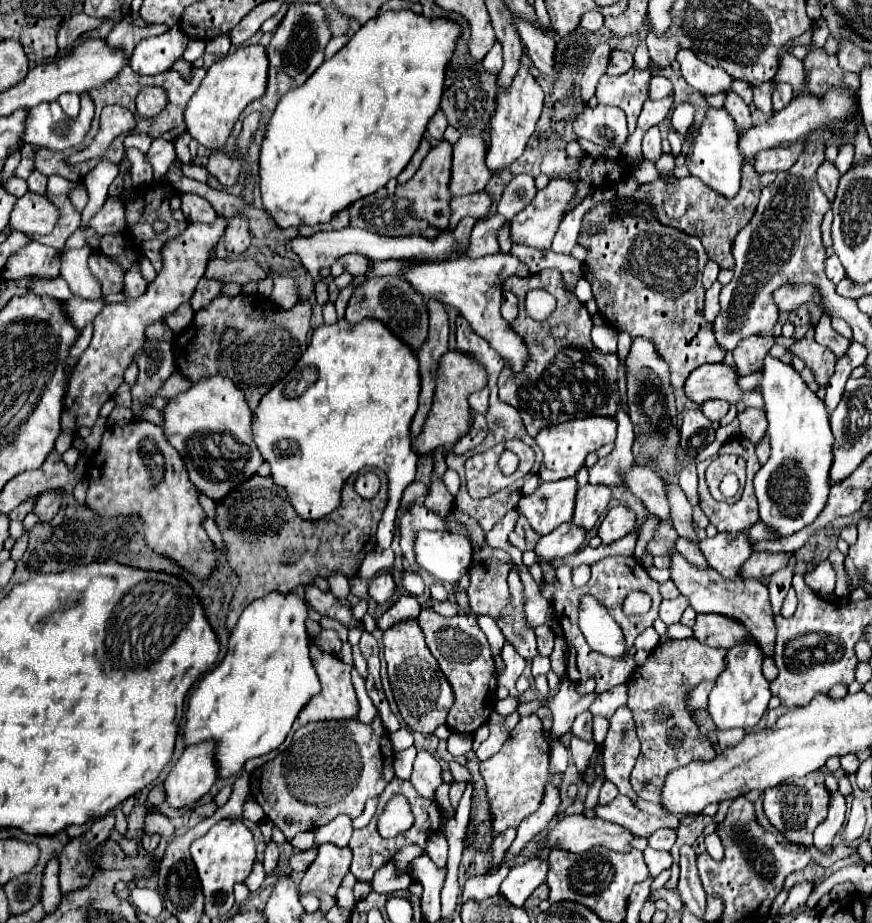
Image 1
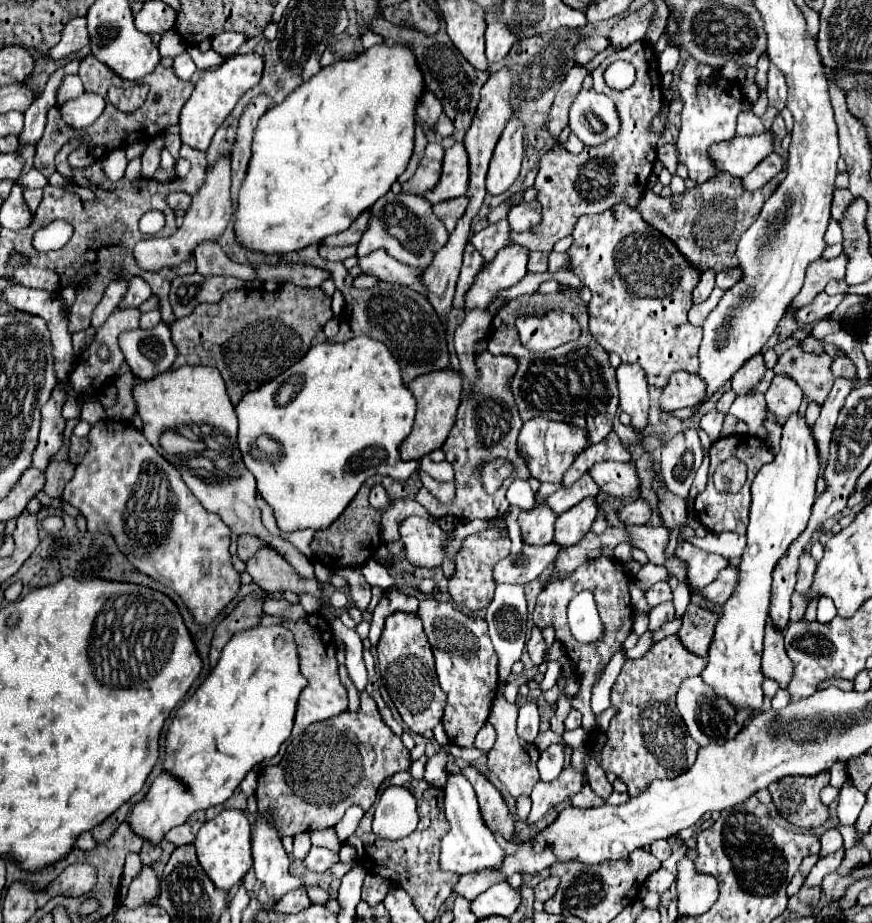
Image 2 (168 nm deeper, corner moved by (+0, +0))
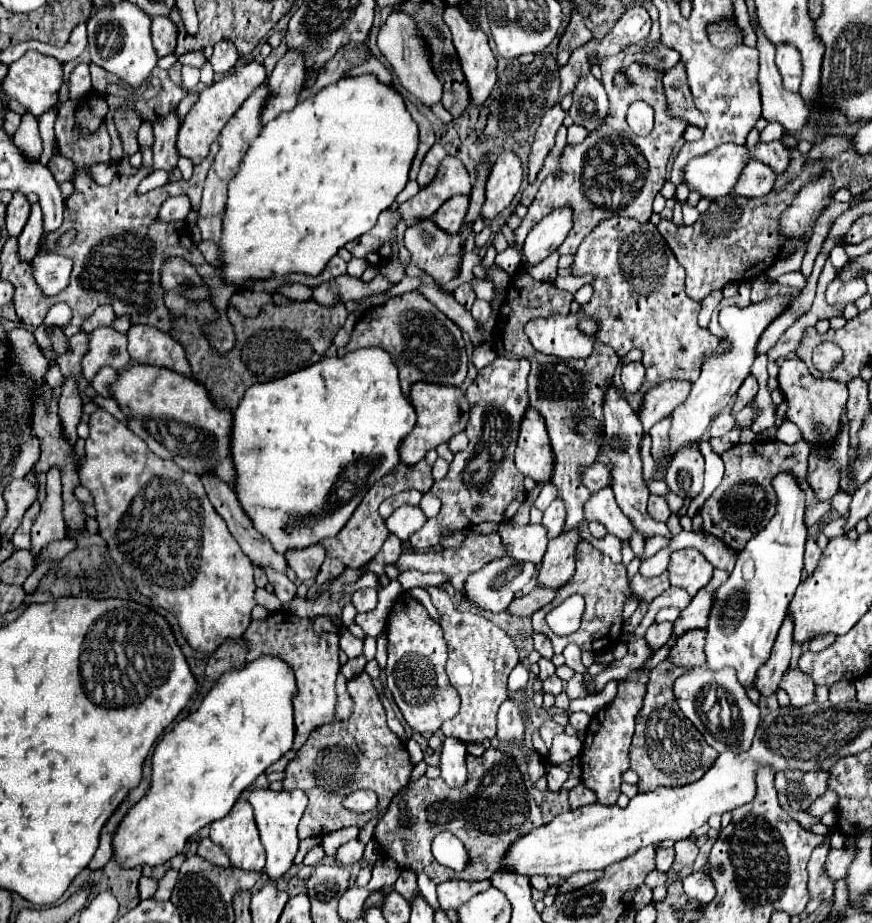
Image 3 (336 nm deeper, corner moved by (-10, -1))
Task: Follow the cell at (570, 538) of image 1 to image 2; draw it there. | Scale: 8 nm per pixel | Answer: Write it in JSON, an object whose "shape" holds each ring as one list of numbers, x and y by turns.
{"shape":[[549,542,545,548,521,548,519,554,499,560,493,568,493,580,497,584,525,584,539,578,557,556,559,548]]}

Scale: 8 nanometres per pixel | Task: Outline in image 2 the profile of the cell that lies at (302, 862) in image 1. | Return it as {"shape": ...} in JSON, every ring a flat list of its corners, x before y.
{"shape":[[313,846,303,862,309,870,327,872,331,866,335,866,339,862,339,854,335,854,333,850,327,850,327,848,315,848]]}

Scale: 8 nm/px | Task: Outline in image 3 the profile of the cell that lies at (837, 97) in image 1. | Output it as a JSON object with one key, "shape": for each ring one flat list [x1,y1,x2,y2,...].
{"shape":[[719,145,685,167,685,183,689,189,699,191,701,197,723,197,735,187,735,181,739,181,739,173,743,173,741,169,747,167,749,159,747,145]]}

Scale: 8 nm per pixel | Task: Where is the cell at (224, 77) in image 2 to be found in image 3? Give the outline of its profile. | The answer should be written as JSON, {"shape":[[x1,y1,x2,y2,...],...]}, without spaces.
{"shape":[[243,63,237,65,233,71,229,71,229,75,225,75,221,81,215,81,211,87,205,87,199,93,197,103,191,107,191,111,187,113,181,129,179,129,179,137,177,137,177,149,179,155,189,157,195,165,201,163,207,155,209,155,209,147,211,143,221,135,221,129,227,125,227,121,237,113,237,109,243,105,243,101,263,83,267,81,267,71,265,65,261,63]]}

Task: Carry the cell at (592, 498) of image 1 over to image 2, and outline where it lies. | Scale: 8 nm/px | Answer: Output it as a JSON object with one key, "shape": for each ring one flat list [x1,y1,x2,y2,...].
{"shape":[[585,498,581,504,573,506,569,512,563,512,555,520,555,536,553,542,559,548,567,548,577,544,591,528,597,516,597,502,593,498]]}

